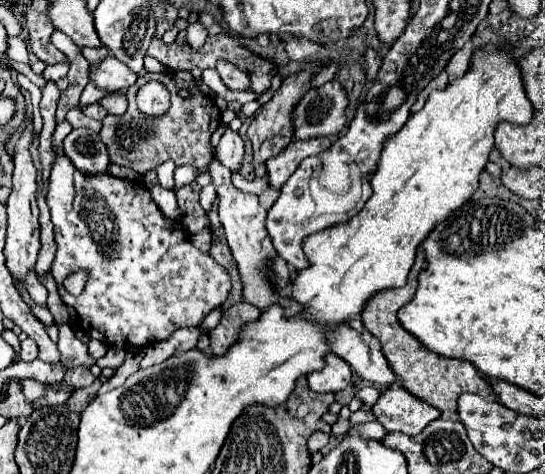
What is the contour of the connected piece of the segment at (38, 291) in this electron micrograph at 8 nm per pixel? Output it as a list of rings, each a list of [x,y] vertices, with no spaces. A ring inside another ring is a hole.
[[[33,272],[33,276],[29,276],[29,288],[27,292],[31,294],[31,298],[37,302],[37,304],[45,304],[47,302],[47,290],[43,284],[37,282],[37,274]]]

